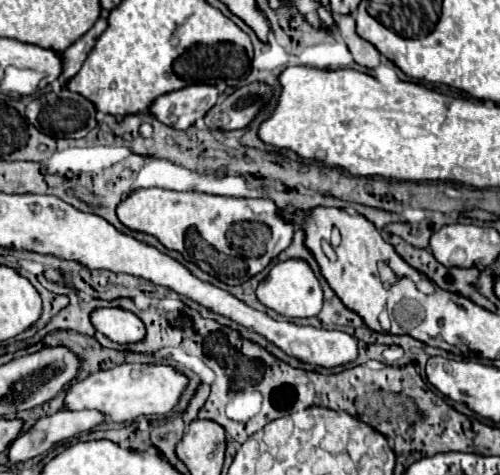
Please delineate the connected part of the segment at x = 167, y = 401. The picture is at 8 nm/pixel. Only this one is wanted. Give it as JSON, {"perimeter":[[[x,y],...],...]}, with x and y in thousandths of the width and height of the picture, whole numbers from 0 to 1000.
{"perimeter":[[[250,764],[214,781],[178,785],[162,802],[146,802],[130,823],[126,861],[194,861],[222,886],[266,886],[278,874],[330,874],[354,853],[370,811],[374,794],[338,768]]]}

